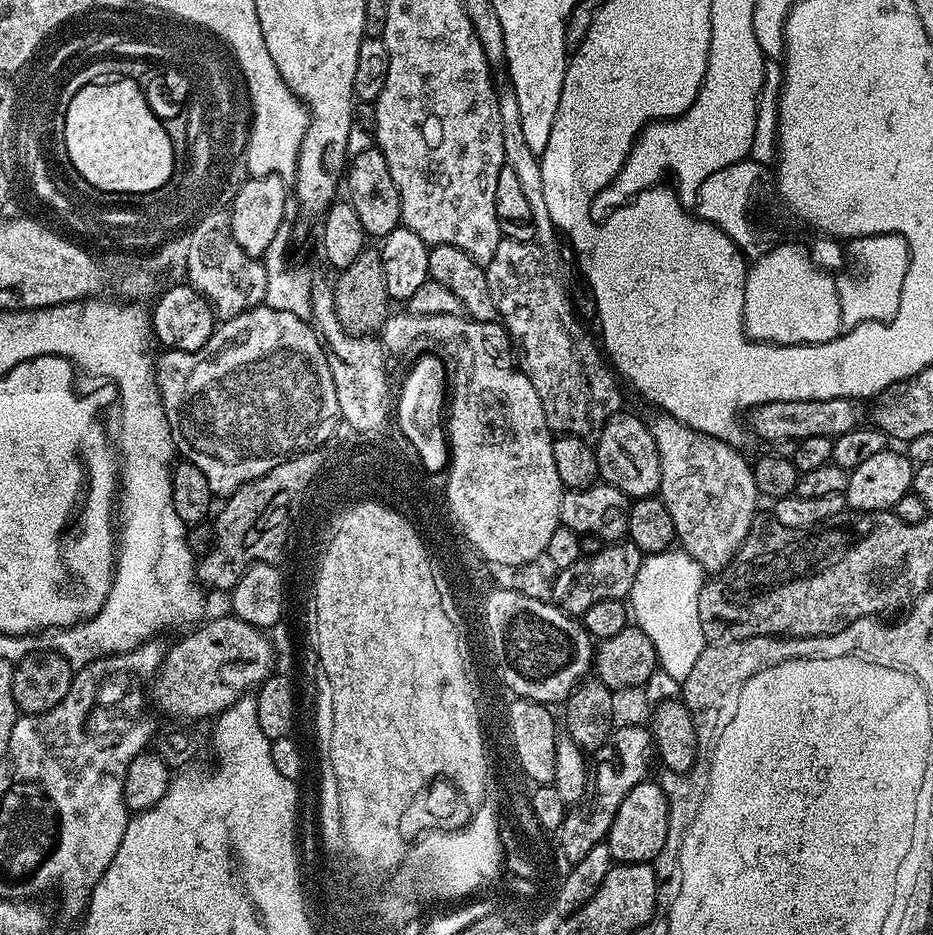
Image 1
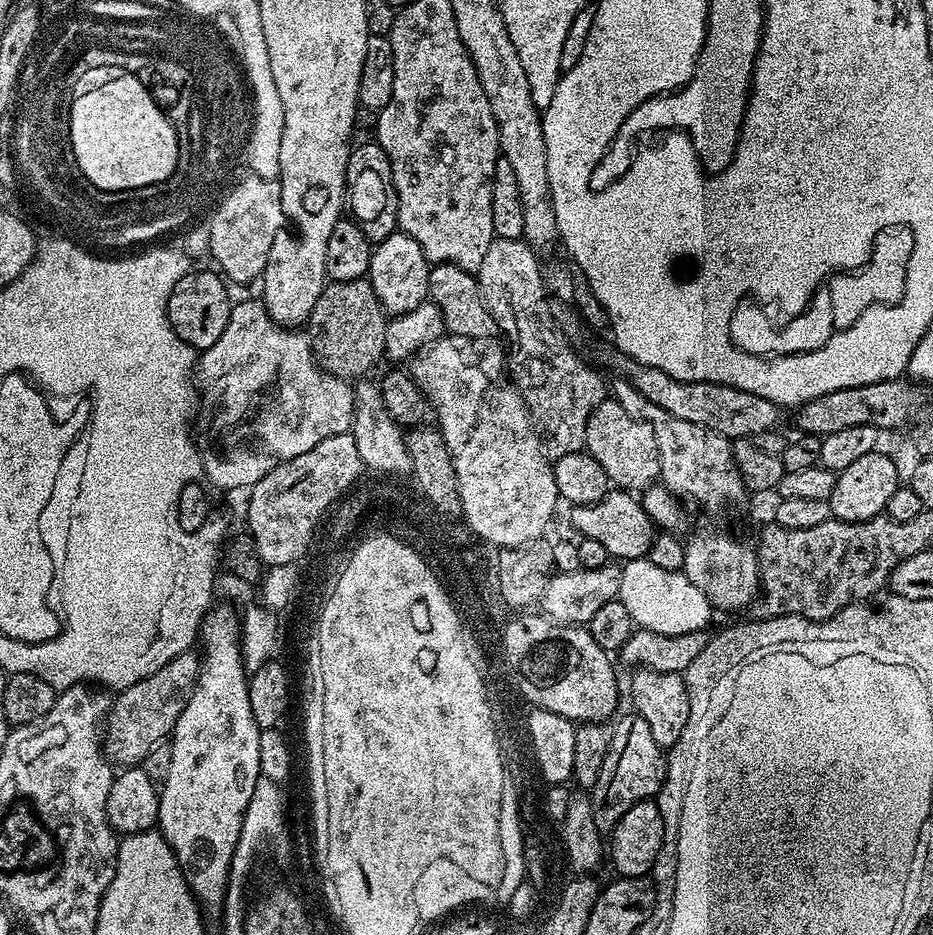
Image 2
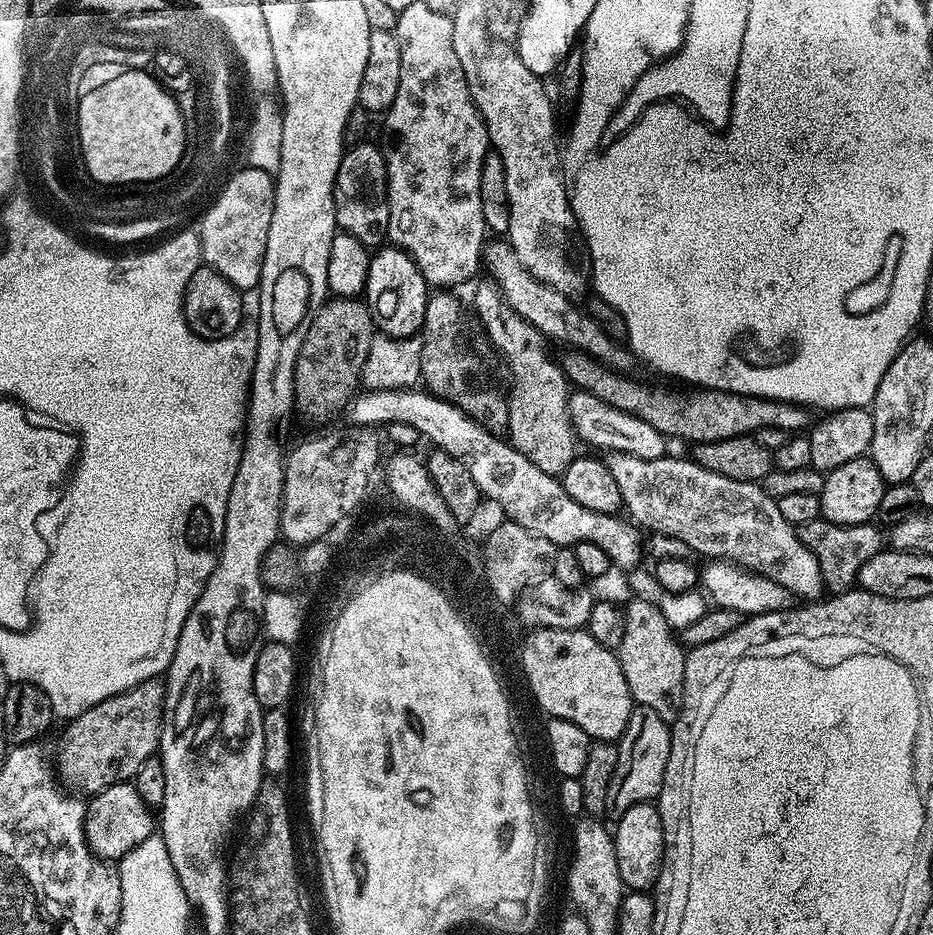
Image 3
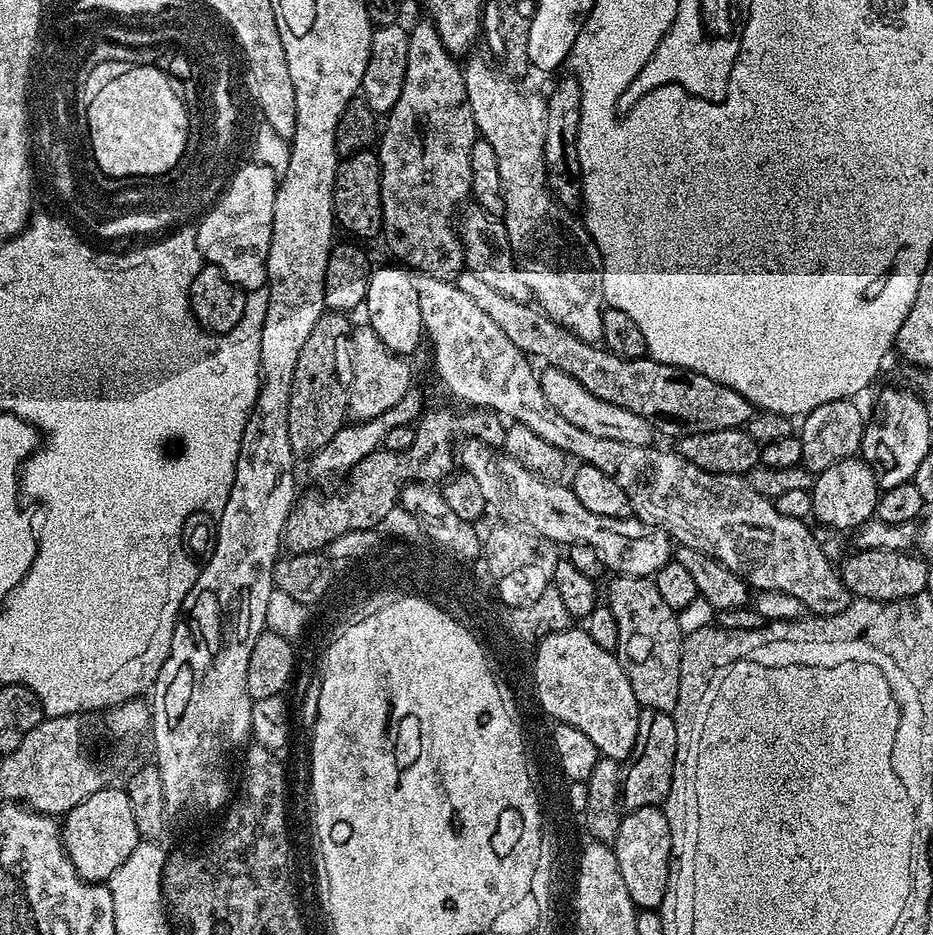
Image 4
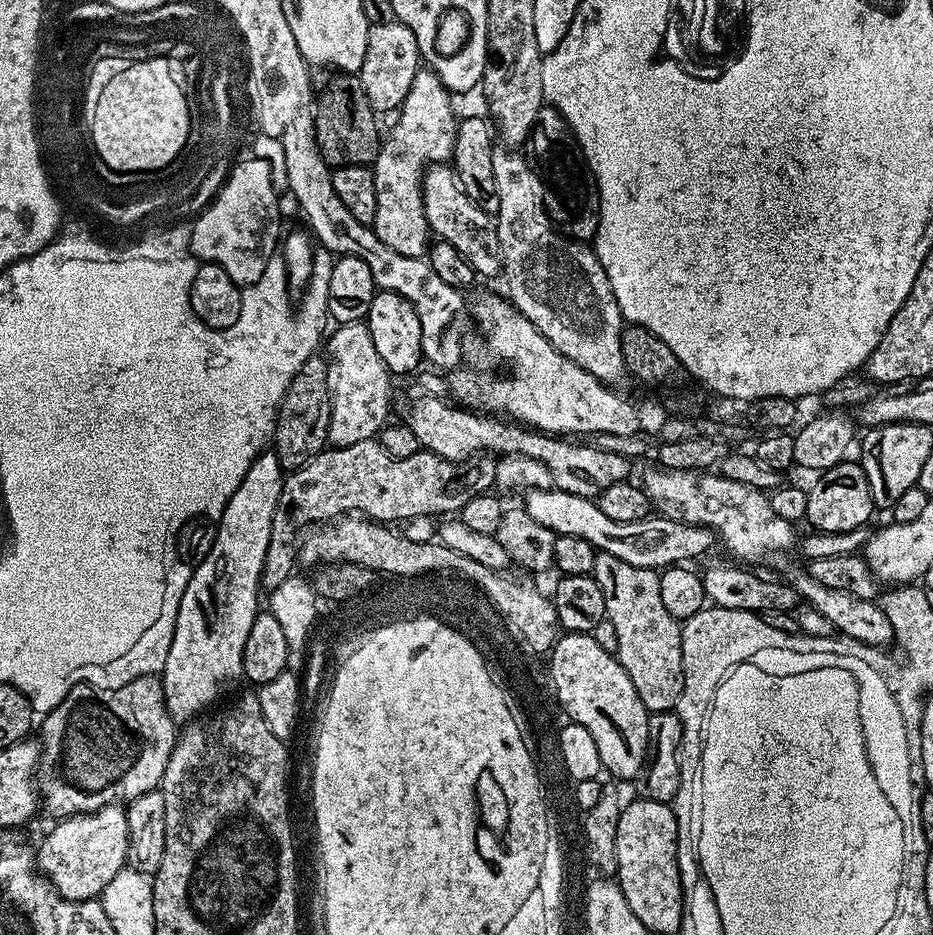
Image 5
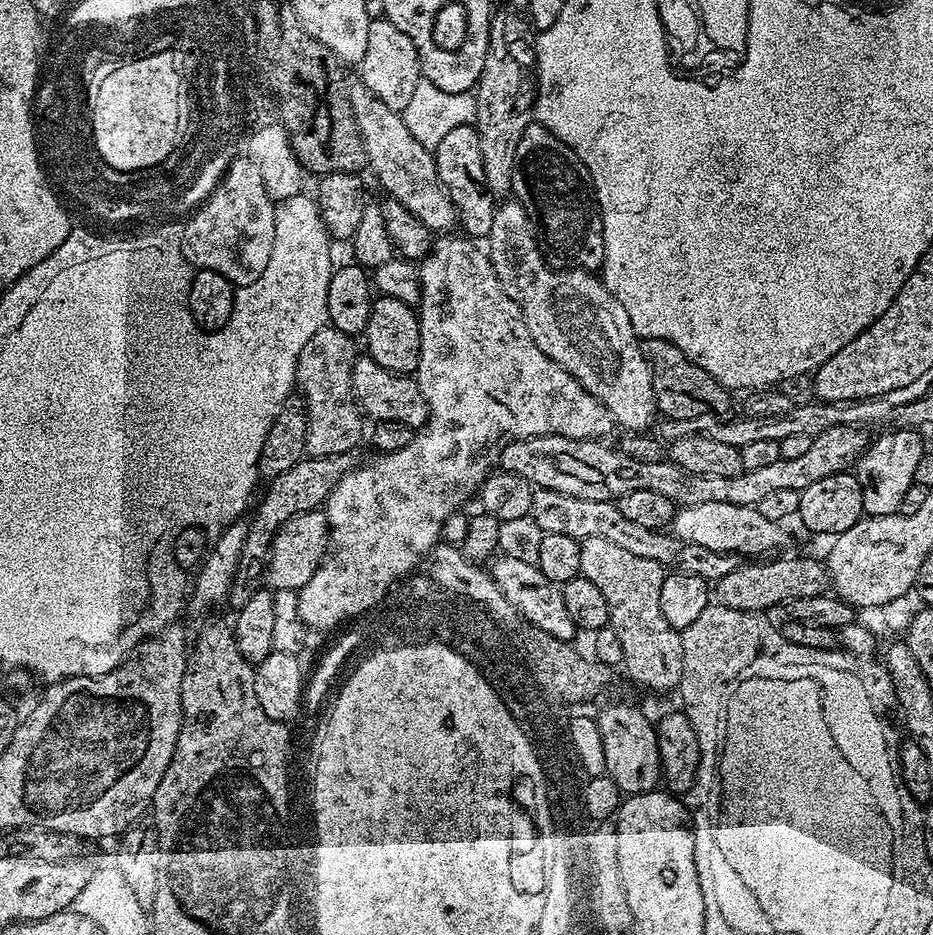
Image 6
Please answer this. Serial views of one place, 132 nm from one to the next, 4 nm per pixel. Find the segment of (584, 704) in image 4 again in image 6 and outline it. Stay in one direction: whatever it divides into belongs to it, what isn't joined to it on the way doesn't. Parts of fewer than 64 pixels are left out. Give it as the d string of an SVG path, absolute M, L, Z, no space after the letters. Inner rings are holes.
M608 704L595 722L602 734L602 750L606 750L606 775L618 782L621 793L657 791L662 777L655 723L632 704Z

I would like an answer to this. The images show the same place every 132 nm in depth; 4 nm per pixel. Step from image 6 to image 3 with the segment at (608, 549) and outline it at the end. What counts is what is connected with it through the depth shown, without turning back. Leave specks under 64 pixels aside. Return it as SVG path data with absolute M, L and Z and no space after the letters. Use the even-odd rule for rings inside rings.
M632 598L623 609L625 633L618 649L622 674L626 674L626 686L630 686L630 694L636 704L650 706L650 710L658 710L658 718L674 722L680 717L680 708L684 705L684 657L685 649L674 637L674 629L666 622L663 614L656 611L648 601Z

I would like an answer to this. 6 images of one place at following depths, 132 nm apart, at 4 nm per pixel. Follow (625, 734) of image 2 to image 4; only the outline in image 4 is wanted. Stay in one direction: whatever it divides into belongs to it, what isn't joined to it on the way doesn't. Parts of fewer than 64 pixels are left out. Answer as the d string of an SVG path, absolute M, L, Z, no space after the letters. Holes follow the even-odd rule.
M641 708L638 718L638 738L634 742L634 750L626 761L624 780L620 784L620 802L628 812L663 805L665 798L670 794L677 750L678 730L671 712Z

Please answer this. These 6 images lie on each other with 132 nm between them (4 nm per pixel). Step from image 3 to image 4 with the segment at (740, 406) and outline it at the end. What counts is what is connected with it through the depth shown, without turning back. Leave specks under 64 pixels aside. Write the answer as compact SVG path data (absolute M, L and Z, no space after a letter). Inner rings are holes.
M462 270L454 278L454 283L462 294L466 294L475 304L489 316L501 330L506 333L506 338L518 346L524 355L541 365L562 370L562 374L570 374L570 378L578 378L594 398L602 398L602 402L610 402L610 406L622 406L622 410L630 410L630 414L638 414L638 418L646 418L650 426L660 435L679 438L690 434L710 434L710 430L734 430L744 428L754 415L754 406L738 390L730 390L730 386L722 386L722 382L714 382L714 378L706 378L706 374L698 374L692 368L679 368L673 364L663 364L649 358L647 355L642 358L627 360L618 358L618 354L609 352L603 346L578 338L570 330L566 330L558 322L554 322L539 307L525 300L506 298L506 294L494 290L478 274Z

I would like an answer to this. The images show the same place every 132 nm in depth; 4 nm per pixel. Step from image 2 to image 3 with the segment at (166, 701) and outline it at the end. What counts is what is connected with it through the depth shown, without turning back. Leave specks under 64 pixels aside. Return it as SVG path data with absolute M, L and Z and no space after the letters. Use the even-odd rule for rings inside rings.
M163 679L147 680L122 694L106 698L106 702L98 702L72 719L60 744L58 770L62 776L64 774L63 779L77 784L79 791L87 794L131 781L138 774L138 766L142 766L146 758L157 755L160 729L164 727L165 687Z

